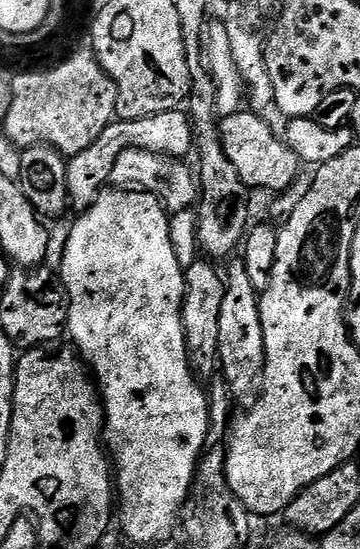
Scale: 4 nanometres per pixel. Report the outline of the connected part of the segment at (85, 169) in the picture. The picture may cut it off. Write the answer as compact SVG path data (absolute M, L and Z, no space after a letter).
M181 108L171 112L159 112L155 116L142 118L121 118L109 123L103 132L83 152L72 155L68 159L67 184L69 185L69 201L78 211L88 208L102 190L110 185L112 168L123 152L129 149L141 149L151 153L165 154L168 157L184 159L192 153L195 146L195 131L192 119Z

